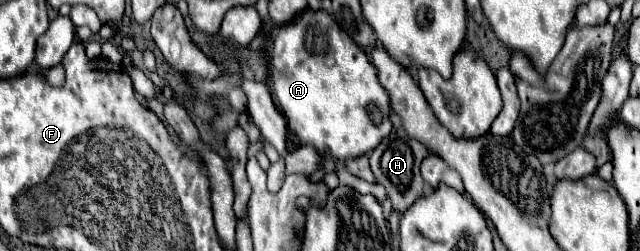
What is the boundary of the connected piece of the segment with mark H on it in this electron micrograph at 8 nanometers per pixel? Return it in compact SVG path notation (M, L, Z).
M396 113L392 115L392 123L394 125L392 125L390 135L384 137L380 141L380 145L370 153L370 169L376 175L376 181L380 185L384 185L384 189L392 201L392 207L396 211L404 213L420 195L424 195L424 179L420 175L420 163L424 161L424 157L430 155L430 149L422 141L406 135L402 121Z

